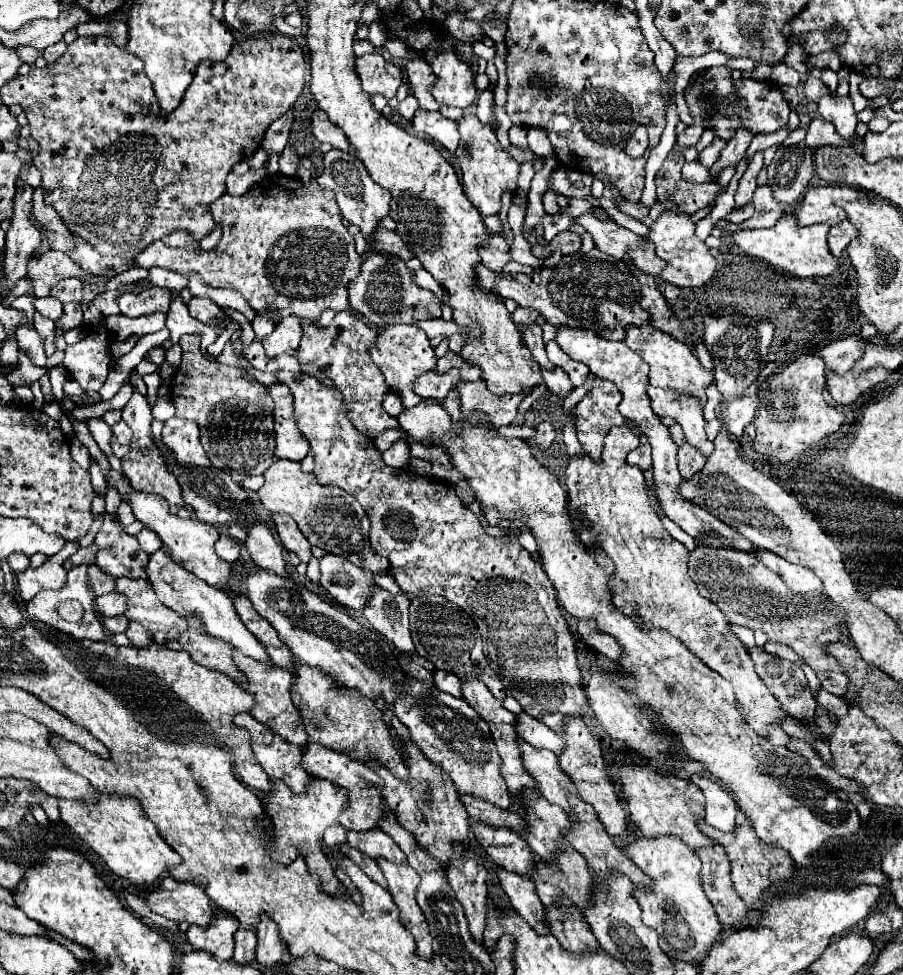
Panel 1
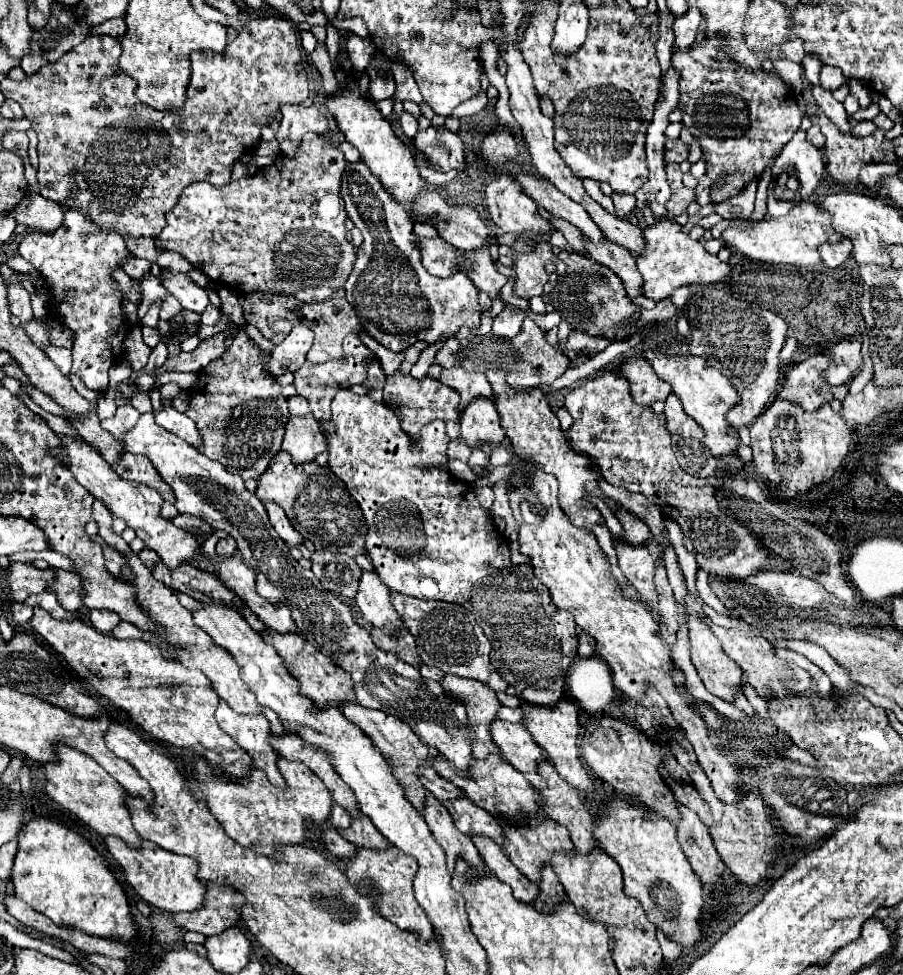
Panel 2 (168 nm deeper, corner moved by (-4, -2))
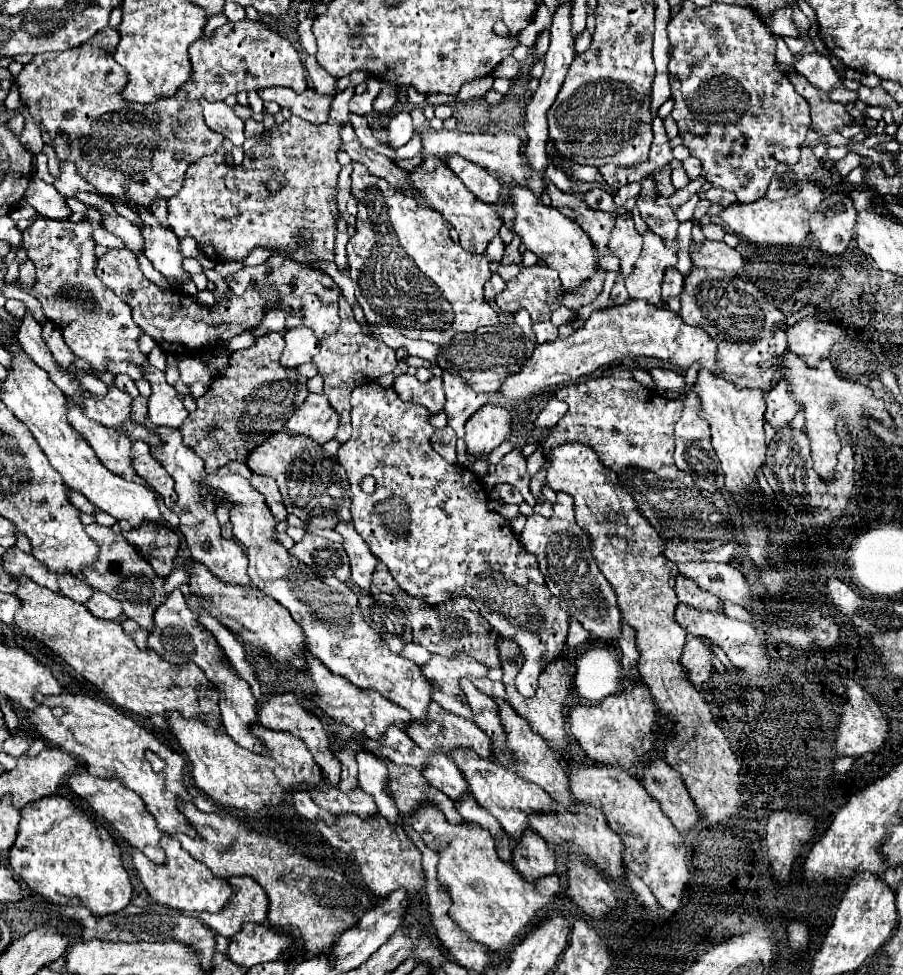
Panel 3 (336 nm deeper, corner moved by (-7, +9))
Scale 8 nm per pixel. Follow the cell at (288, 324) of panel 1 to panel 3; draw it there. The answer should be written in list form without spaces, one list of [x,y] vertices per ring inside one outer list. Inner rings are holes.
[[[308,327],[288,329],[284,337],[286,337],[286,347],[280,357],[280,363],[284,367],[298,367],[302,363],[308,363],[318,353],[320,341]]]

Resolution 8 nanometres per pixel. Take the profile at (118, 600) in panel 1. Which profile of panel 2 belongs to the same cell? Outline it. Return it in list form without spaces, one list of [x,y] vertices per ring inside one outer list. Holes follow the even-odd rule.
[[[91,610],[89,612],[89,622],[91,622],[91,626],[95,630],[107,634],[117,626],[119,616],[115,612],[111,612],[111,610]]]

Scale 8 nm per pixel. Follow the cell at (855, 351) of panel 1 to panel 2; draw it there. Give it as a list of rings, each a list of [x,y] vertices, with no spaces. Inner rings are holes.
[[[825,354],[811,356],[797,364],[785,378],[783,388],[777,394],[777,400],[791,402],[801,410],[813,412],[819,406],[831,402],[833,398],[843,400],[847,396],[847,386],[829,386],[823,382],[821,372],[831,364],[831,358]]]

